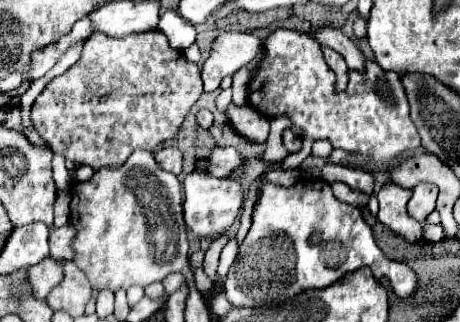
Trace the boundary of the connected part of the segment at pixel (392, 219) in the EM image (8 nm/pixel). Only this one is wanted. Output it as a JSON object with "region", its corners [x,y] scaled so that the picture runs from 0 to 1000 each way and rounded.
{"region":[[[859,565],[833,571],[820,602],[820,621],[824,621],[820,683],[833,702],[850,708],[863,733],[880,739],[885,752],[907,752],[920,739],[920,708],[915,689],[898,683],[880,652],[889,615],[893,615],[893,590]]]}

